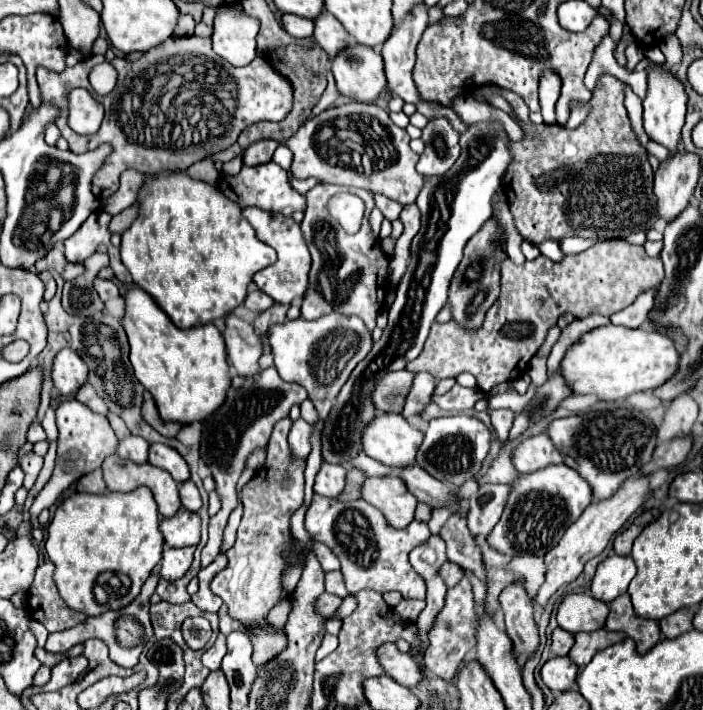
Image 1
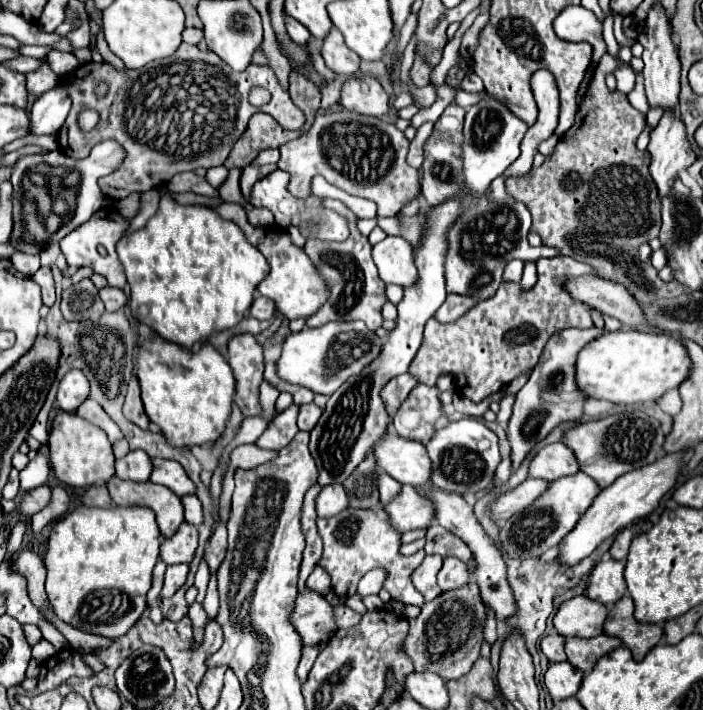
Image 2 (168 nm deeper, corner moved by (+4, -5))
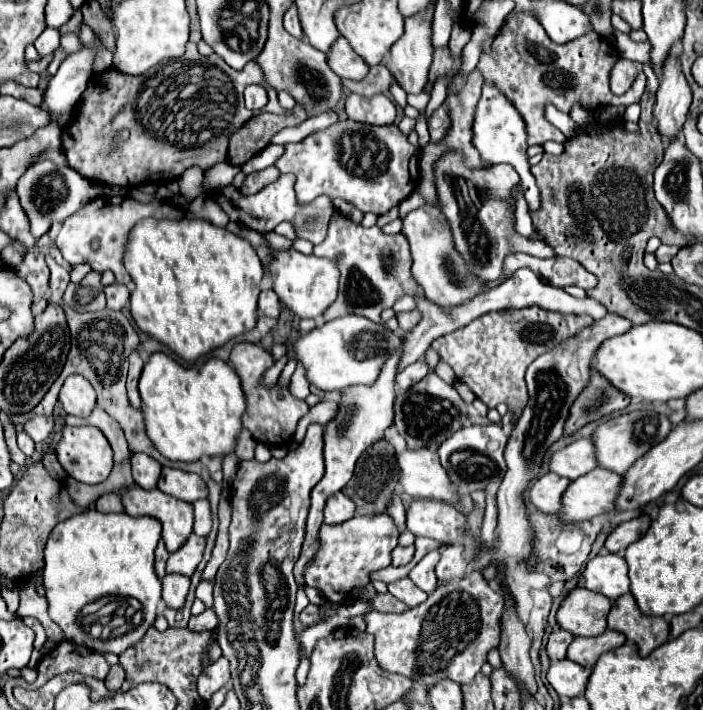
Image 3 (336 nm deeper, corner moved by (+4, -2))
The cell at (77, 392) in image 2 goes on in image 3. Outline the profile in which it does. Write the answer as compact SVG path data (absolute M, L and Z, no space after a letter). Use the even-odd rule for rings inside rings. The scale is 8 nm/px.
M69 375L61 387L59 401L69 415L87 417L95 407L95 389L83 375Z

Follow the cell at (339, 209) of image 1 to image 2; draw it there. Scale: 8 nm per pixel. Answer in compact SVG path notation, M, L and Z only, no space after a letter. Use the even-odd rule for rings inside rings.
M275 170L269 176L265 176L263 180L259 180L253 188L253 196L251 196L251 204L257 208L267 208L273 212L275 216L275 224L281 228L289 228L289 226L297 226L301 230L303 236L319 236L319 240L343 240L349 236L349 228L347 228L347 220L339 214L335 214L333 210L323 208L321 198L317 196L309 196L307 200L299 200L295 196L289 194L287 190L289 184L289 174L283 170Z

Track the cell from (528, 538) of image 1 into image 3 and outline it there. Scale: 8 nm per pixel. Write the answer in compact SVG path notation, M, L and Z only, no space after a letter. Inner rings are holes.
M601 467L571 481L561 497L561 509L557 511L559 523L579 523L613 511L619 485L621 475Z

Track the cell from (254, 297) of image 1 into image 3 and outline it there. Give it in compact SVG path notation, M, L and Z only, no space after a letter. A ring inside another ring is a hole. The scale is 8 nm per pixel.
M273 289L261 291L261 295L259 295L259 313L277 319L279 317L279 309L281 309L281 303L279 303L275 291Z

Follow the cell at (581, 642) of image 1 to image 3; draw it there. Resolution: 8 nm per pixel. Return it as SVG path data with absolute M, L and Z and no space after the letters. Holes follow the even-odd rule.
M607 629L603 635L597 637L575 637L573 643L569 645L567 659L591 669L603 653L621 647L625 641L627 639L623 633L611 629Z

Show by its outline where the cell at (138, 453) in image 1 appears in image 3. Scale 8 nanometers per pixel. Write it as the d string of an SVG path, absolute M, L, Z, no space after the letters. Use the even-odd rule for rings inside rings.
M133 453L131 455L131 471L133 471L133 479L139 487L155 489L157 479L161 475L161 465L145 453Z

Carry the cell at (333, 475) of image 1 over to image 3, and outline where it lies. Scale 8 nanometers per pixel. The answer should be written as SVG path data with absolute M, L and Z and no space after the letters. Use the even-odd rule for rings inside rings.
M339 491L331 495L331 499L327 499L323 513L325 513L325 523L329 525L343 523L343 519L351 519L351 515L355 515L355 503Z

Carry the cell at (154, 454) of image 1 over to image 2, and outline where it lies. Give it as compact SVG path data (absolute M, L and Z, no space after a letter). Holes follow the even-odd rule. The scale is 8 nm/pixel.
M155 458L155 460L153 460L151 482L163 484L163 486L171 488L179 498L183 498L183 496L187 496L187 494L195 494L195 484L193 484L191 478L185 474L183 466L181 466L179 462L175 462L175 460Z

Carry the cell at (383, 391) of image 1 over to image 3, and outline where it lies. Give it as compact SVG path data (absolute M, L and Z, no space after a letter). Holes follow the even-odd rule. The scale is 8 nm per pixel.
M417 361L409 367L405 367L403 371L397 373L395 377L395 387L397 387L397 395L401 395L403 391L407 391L411 385L415 385L417 381L421 381L425 375L429 373L429 367L425 361Z

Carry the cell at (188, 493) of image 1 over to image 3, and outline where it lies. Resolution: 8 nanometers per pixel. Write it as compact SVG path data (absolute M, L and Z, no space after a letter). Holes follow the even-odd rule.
M197 499L193 503L195 509L195 525L193 531L201 537L205 537L211 531L211 511L209 511L209 501L207 499Z

